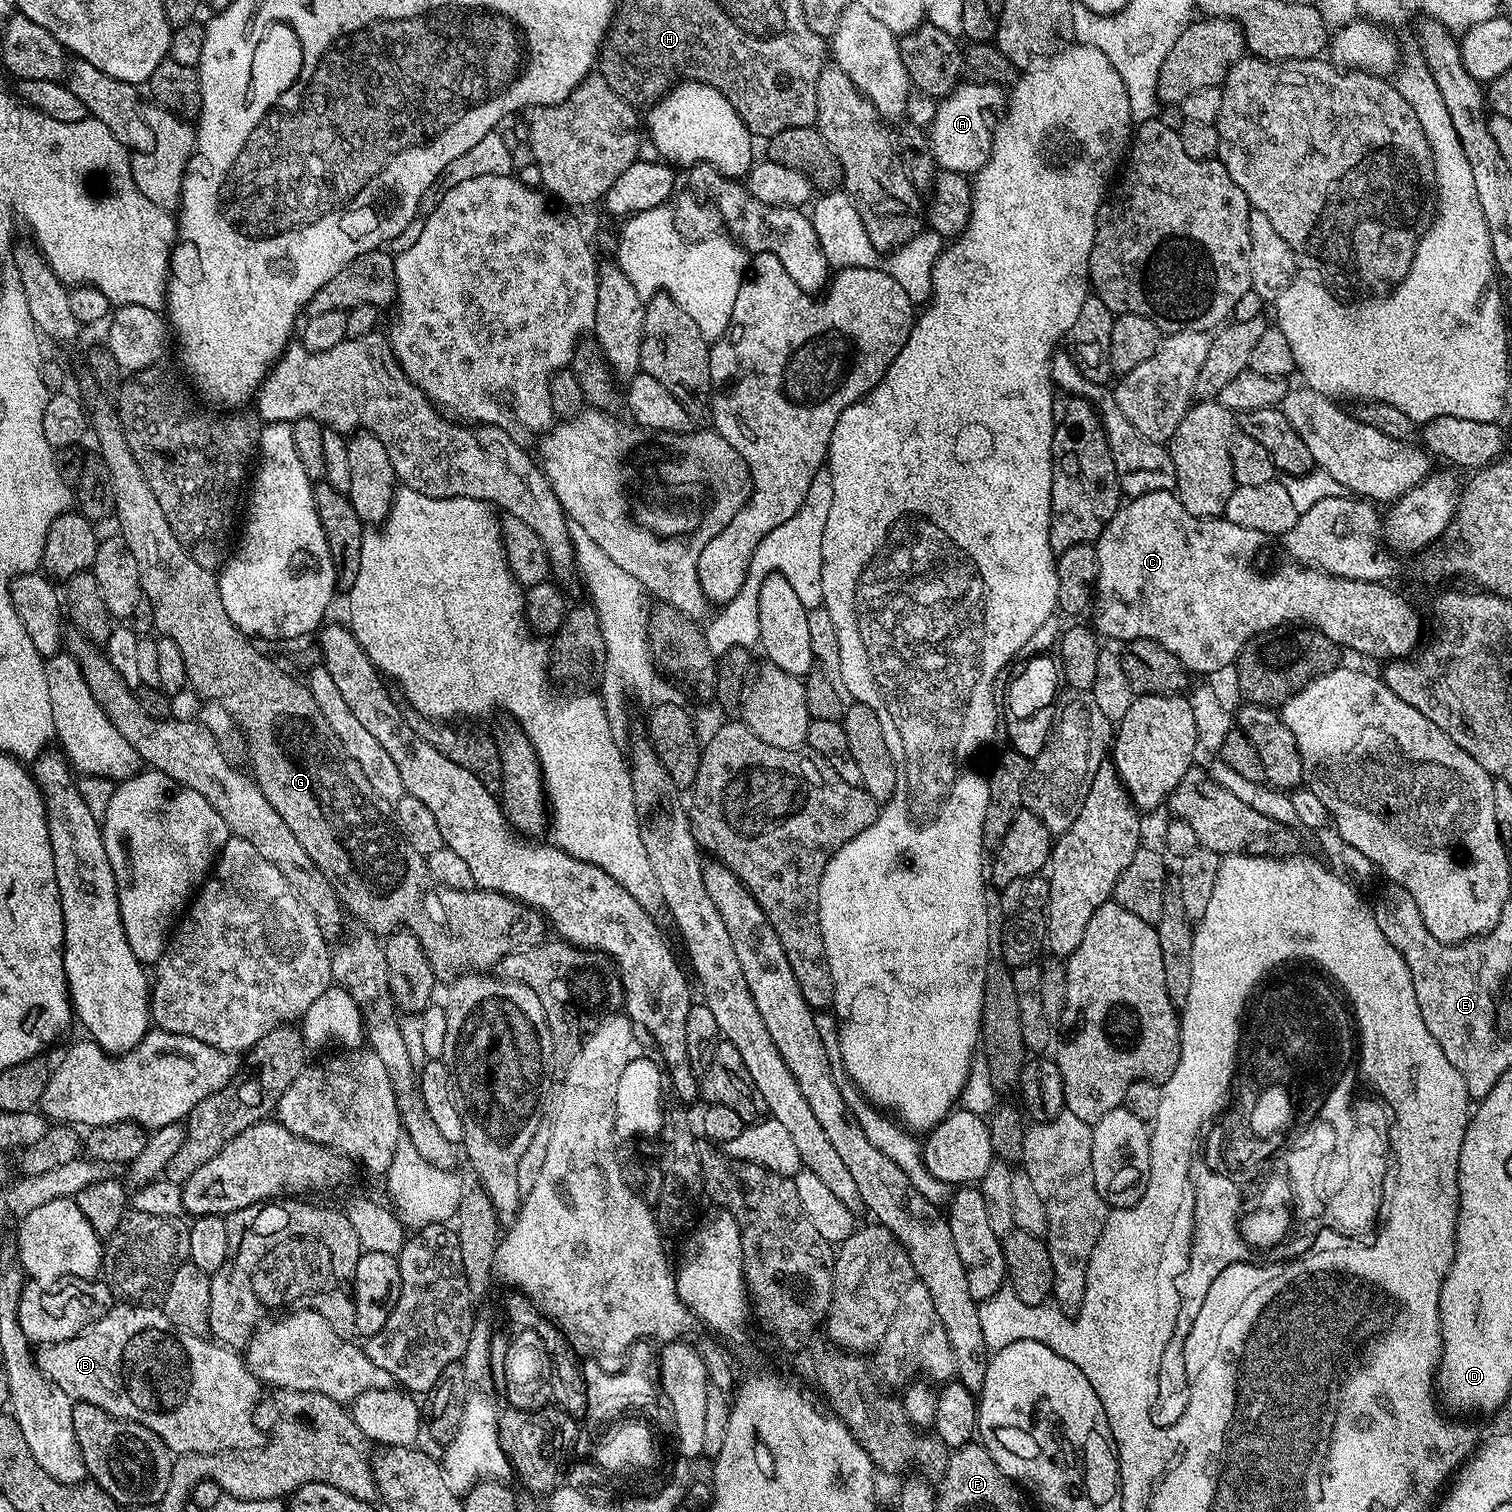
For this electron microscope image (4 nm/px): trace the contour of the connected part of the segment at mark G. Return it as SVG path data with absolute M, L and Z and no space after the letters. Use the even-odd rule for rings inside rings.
M100 400L96 409L91 409L90 432L96 435L96 444L100 447L97 448L98 454L110 474L116 507L114 520L120 523L118 534L126 546L130 546L134 562L138 562L140 591L146 604L152 607L152 620L156 623L157 633L178 642L178 650L182 650L182 659L186 661L188 684L201 696L201 701L223 706L226 714L230 714L233 725L244 731L252 779L262 794L266 794L266 802L282 814L282 822L290 826L290 834L302 842L302 850L306 850L320 873L336 889L336 898L341 905L347 911L349 908L373 934L391 934L401 930L411 932L418 938L426 954L426 962L430 962L430 970L440 982L451 982L465 974L480 974L495 969L506 954L545 943L546 920L537 909L497 892L463 892L434 883L428 872L426 857L414 850L400 833L389 805L374 794L374 786L366 782L366 774L362 774L354 758L346 754L342 742L338 742L338 734L330 730L330 722L322 718L322 710L318 710L318 702L314 702L314 694L310 694L307 683L300 681L299 684L290 673L272 664L271 658L263 656L252 645L255 643L238 630L234 622L230 622L230 614L226 614L226 606L222 606L217 573L211 568L198 566L198 562L194 562L191 554L180 545L174 530L170 530L170 522L166 522L166 514L162 514L162 506L158 506L158 498L154 498L154 490L150 490L146 474L142 474L138 462L134 462L134 454L130 454L122 422L109 401L107 404Z

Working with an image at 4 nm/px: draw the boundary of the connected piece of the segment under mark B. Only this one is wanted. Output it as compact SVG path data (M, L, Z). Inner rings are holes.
M120 1302L113 1307L111 1312L106 1313L98 1322L94 1322L82 1334L70 1338L66 1342L49 1344L41 1347L35 1353L36 1367L54 1381L59 1388L69 1396L73 1402L82 1404L93 1404L102 1410L106 1410L111 1416L118 1420L133 1420L142 1426L149 1428L154 1434L162 1438L162 1442L173 1454L183 1454L186 1452L197 1452L198 1454L210 1454L211 1452L242 1452L255 1449L256 1444L256 1403L260 1400L262 1385L256 1379L256 1375L249 1370L245 1364L243 1355L239 1351L233 1350L219 1342L211 1342L203 1336L195 1336L189 1332L179 1332L172 1325L170 1318L156 1306L137 1306L132 1302Z

